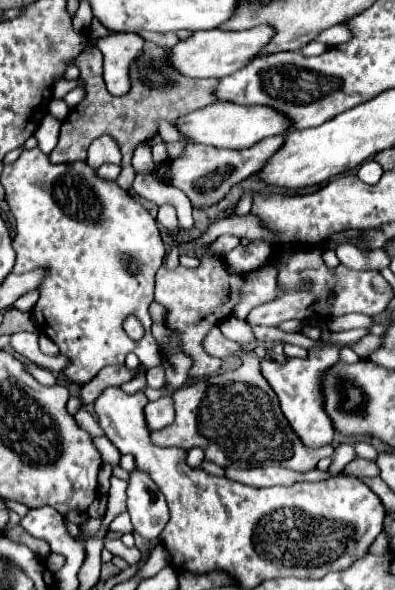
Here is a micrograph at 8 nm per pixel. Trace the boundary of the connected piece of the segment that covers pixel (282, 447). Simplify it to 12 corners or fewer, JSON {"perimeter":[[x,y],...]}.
{"perimeter":[[261,360],[173,394],[157,446],[223,468],[313,470]]}

